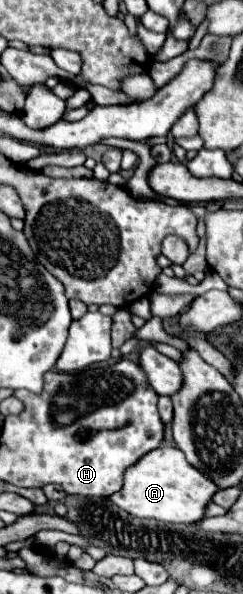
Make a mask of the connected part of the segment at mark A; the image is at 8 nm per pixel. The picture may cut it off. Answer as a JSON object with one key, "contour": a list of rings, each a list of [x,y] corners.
{"contour":[[[163,445],[147,453],[133,467],[129,467],[125,473],[123,489],[111,495],[109,499],[117,507],[121,507],[123,511],[129,511],[135,517],[149,517],[149,519],[159,519],[167,523],[193,525],[205,517],[205,509],[217,491],[219,487],[211,483],[211,479],[201,475],[201,471],[191,467],[185,455],[177,447]]]}

